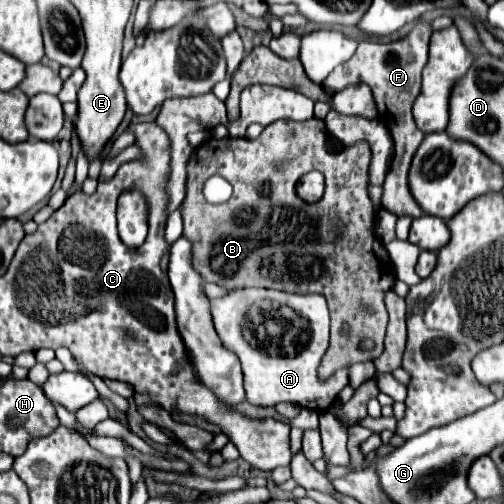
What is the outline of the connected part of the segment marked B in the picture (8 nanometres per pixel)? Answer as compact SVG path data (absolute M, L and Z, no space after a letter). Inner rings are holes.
M311 118L307 122L293 122L293 120L279 120L279 122L273 122L269 124L257 138L209 138L205 140L193 154L193 158L189 160L187 164L187 196L183 200L183 236L187 236L191 242L193 242L193 266L195 270L203 276L205 282L215 282L219 286L225 286L229 290L235 290L235 288L247 288L247 286L261 286L261 288L275 288L275 290L283 290L283 292L295 292L295 294L321 294L325 296L327 304L329 304L329 312L331 312L331 348L327 350L327 356L323 358L323 364L319 368L319 372L323 376L329 376L331 372L335 372L337 368L345 366L345 364L355 364L355 362L365 362L365 360L375 360L381 352L383 352L383 338L385 338L385 328L387 328L387 310L385 310L385 294L393 288L395 284L395 268L389 260L389 254L383 246L383 242L379 238L375 238L375 232L373 232L373 226L375 226L375 218L377 218L377 210L375 210L375 204L373 200L369 198L369 164L371 164L371 148L365 140L359 140L357 144L353 146L339 146L335 144L333 150L329 150L329 144L331 144L331 134L325 126L323 120L317 120L317 118ZM275 164L281 164L281 168L277 170ZM313 170L319 170L323 176L325 176L325 194L319 202L315 204L309 204L309 202L303 202L301 198L297 198L297 182L301 180L301 176L305 176L307 172L313 172ZM213 174L219 174L223 176L225 180L231 182L233 186L233 196L225 202L225 204L209 204L203 196L203 184L209 176ZM365 308L373 308L375 314L367 314ZM343 328L349 328L347 334L343 334ZM363 340L373 340L375 342L375 348L371 350L363 350L361 348L361 342Z

